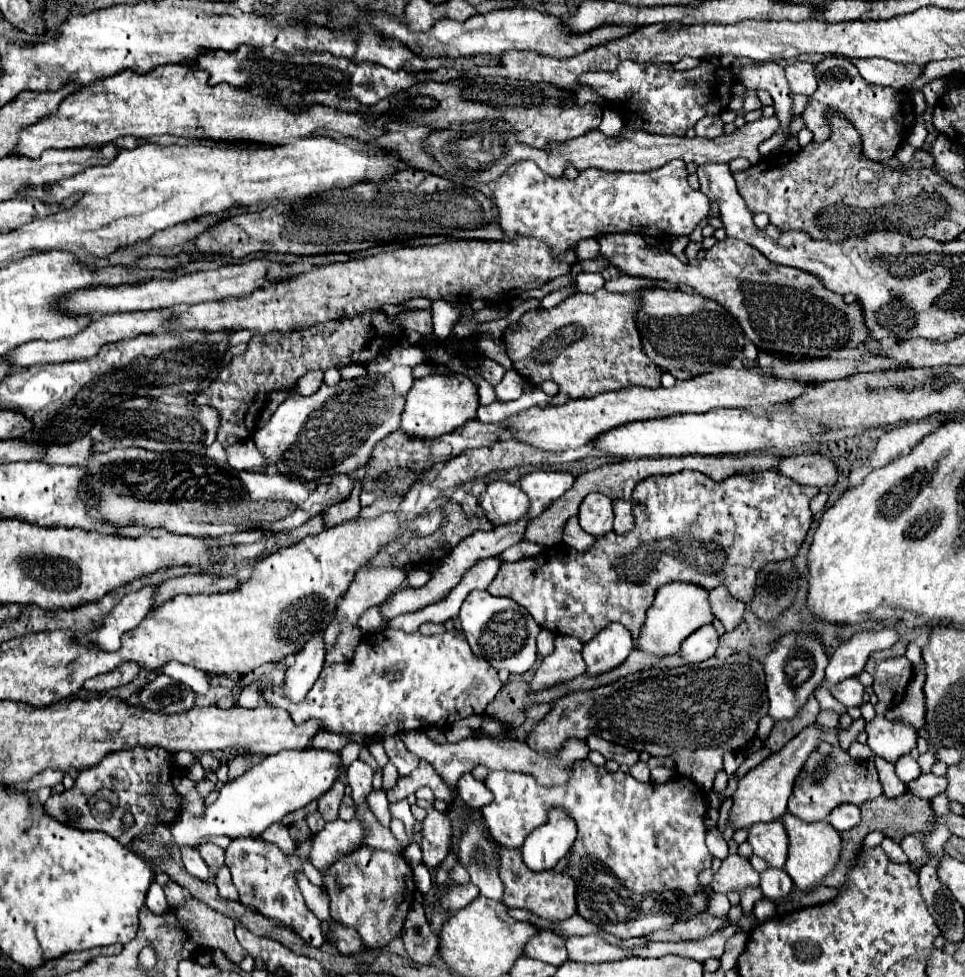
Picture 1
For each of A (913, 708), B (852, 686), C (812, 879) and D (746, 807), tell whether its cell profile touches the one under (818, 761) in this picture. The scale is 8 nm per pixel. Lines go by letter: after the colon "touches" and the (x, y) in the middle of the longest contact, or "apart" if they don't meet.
A: apart
B: apart
C: touches (805, 821)
D: touches (799, 774)

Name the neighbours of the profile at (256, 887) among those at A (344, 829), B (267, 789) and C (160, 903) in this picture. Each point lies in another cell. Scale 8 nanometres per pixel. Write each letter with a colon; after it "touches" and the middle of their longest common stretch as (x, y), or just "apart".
A: touches (311, 849)
B: touches (246, 836)
C: apart

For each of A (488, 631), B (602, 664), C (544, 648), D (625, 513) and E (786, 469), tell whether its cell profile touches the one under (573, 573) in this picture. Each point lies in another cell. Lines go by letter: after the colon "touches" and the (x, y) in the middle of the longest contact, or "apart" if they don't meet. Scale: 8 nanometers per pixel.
A: touches (518, 604)
B: touches (610, 623)
C: touches (549, 630)
D: touches (634, 522)
E: touches (793, 480)

